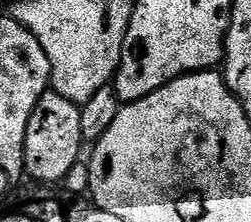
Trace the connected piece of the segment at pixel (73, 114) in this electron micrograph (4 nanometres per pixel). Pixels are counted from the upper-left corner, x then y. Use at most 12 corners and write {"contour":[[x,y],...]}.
{"contour":[[47,92],[27,120],[25,168],[61,184],[82,161],[81,106]]}

